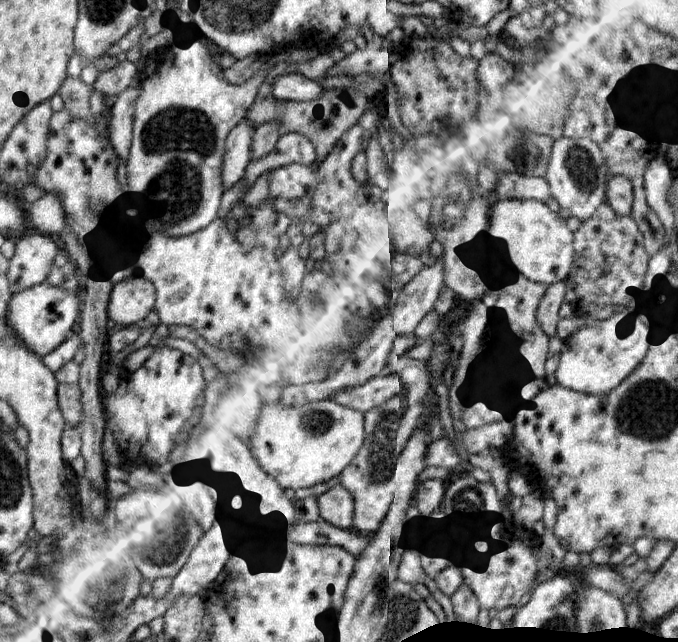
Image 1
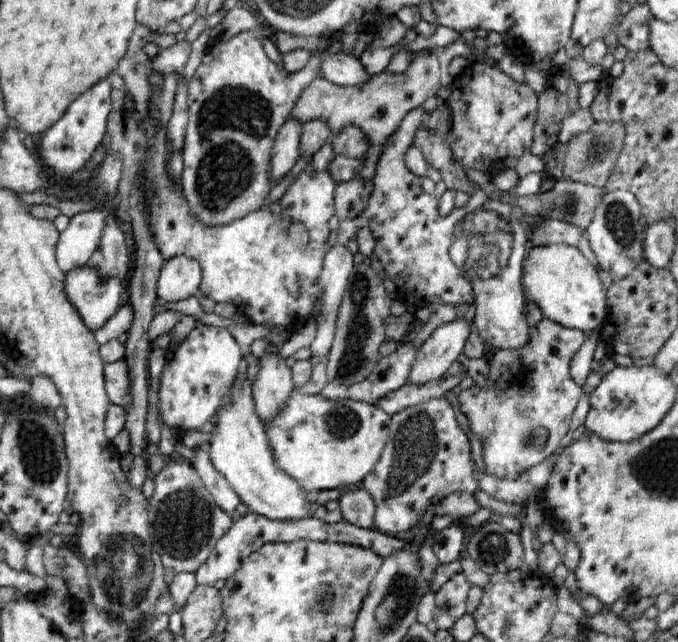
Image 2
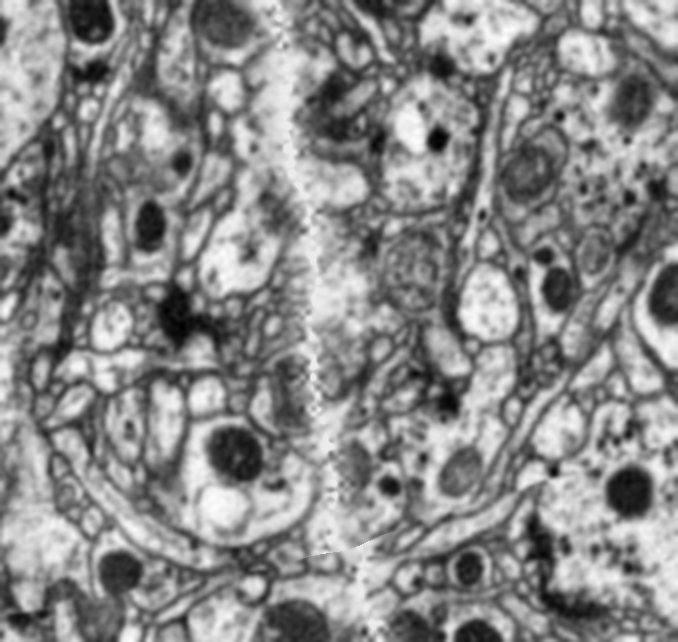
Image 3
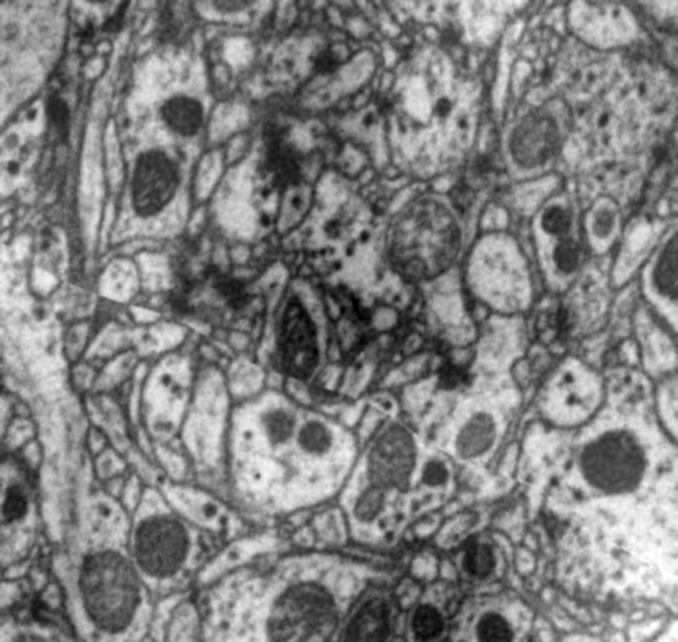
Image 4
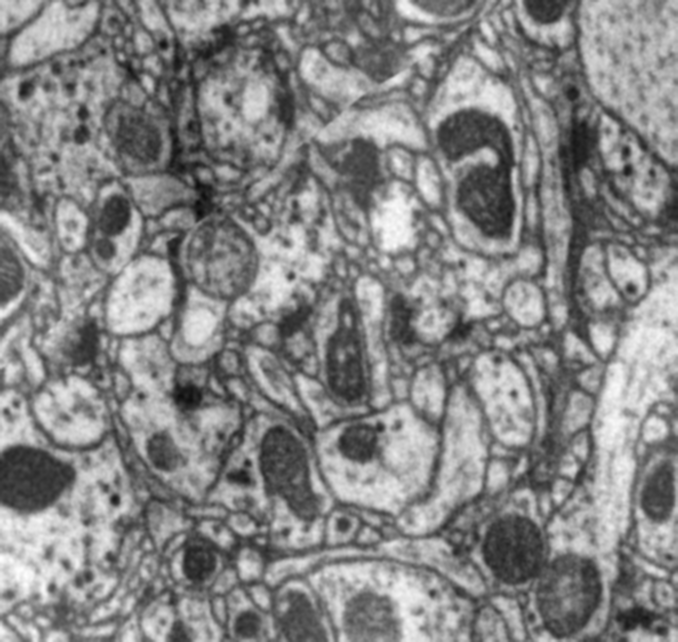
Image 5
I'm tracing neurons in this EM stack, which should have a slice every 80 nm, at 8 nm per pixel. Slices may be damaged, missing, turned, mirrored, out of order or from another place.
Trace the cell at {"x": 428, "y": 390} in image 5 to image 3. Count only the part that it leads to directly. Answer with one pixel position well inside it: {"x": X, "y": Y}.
{"x": 207, "y": 397}

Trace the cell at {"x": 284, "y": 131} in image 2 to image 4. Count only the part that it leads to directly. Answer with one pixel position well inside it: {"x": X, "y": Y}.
{"x": 208, "y": 171}

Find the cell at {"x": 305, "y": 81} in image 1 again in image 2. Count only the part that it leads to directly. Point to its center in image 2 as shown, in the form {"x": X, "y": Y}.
{"x": 341, "y": 69}

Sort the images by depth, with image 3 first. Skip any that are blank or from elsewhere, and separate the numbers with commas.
3, 4, 5, 2, 1

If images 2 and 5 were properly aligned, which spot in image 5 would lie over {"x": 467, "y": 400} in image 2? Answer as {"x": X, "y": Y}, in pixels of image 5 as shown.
{"x": 229, "y": 415}

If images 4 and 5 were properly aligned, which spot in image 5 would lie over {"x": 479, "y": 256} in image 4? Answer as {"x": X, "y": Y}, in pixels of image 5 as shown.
{"x": 168, "y": 275}

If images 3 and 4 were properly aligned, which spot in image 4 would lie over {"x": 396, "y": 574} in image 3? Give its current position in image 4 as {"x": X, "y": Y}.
{"x": 408, "y": 567}

